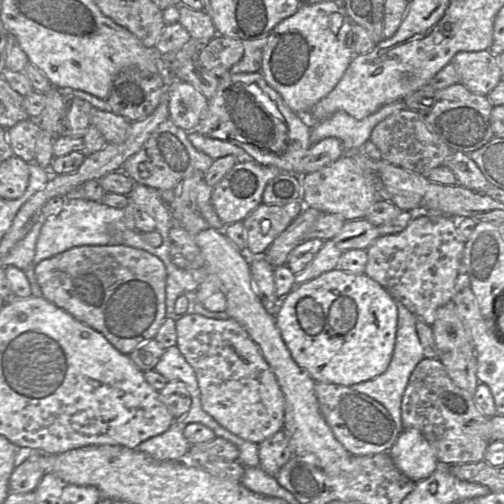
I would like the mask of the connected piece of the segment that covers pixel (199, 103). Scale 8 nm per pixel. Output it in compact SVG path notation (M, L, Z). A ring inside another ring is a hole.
M168 77L169 119L189 132L205 117L208 100L192 84Z

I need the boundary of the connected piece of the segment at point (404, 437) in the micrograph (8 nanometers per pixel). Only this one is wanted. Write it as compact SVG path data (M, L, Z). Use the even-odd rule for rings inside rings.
M416 428L404 429L389 455L397 469L415 483L428 478L440 465L433 448Z

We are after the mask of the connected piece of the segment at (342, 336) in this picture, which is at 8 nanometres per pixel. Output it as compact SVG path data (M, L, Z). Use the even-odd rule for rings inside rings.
M340 269L323 273L319 277L309 282L295 287L281 299L275 314L276 325L280 331L281 337L286 344L293 360L303 369L305 369L315 382L331 383L351 387L355 384L371 380L383 374L391 361L394 351L398 310L394 298L379 283L364 274L352 274Z

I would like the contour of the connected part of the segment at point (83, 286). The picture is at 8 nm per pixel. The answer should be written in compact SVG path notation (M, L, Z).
M126 245L78 246L42 260L34 272L42 297L100 332L123 354L155 338L166 318L168 275L164 263L147 251Z

